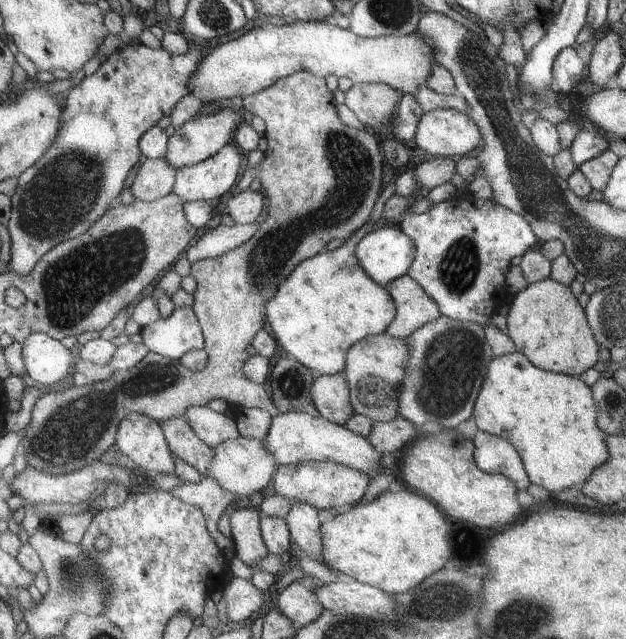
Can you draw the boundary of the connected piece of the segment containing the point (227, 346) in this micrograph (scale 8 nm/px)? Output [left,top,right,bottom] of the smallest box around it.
[21,72,385,476]

